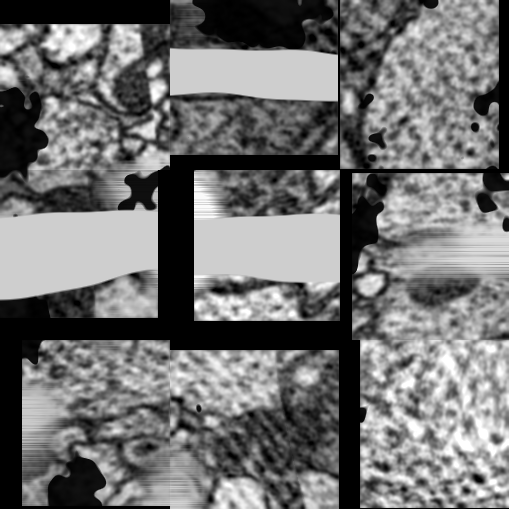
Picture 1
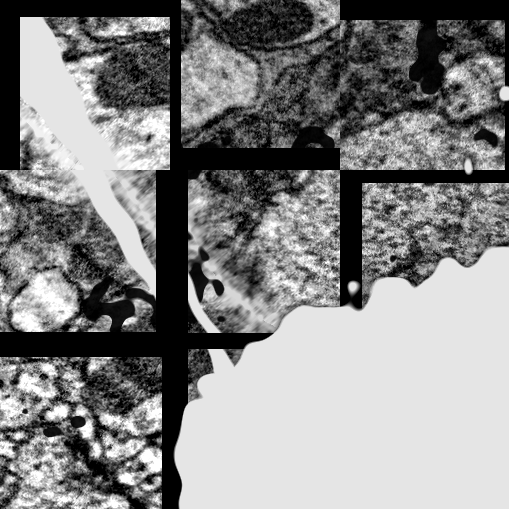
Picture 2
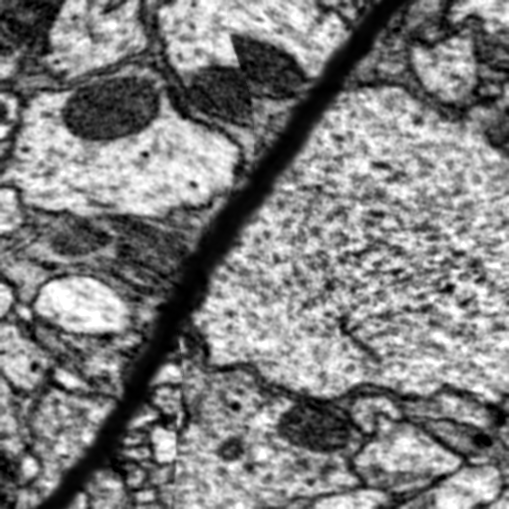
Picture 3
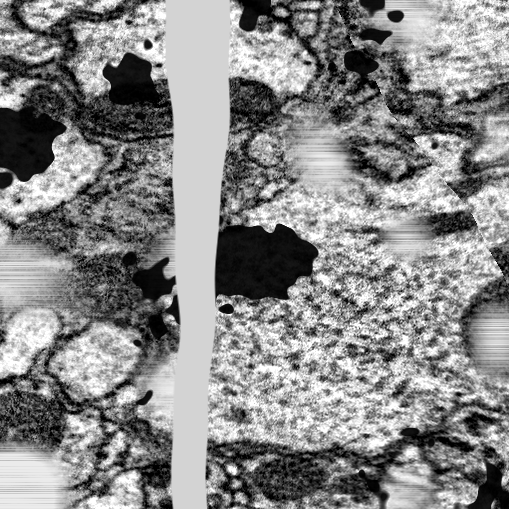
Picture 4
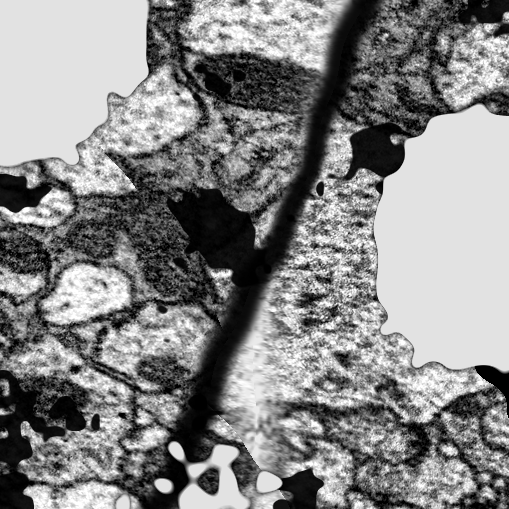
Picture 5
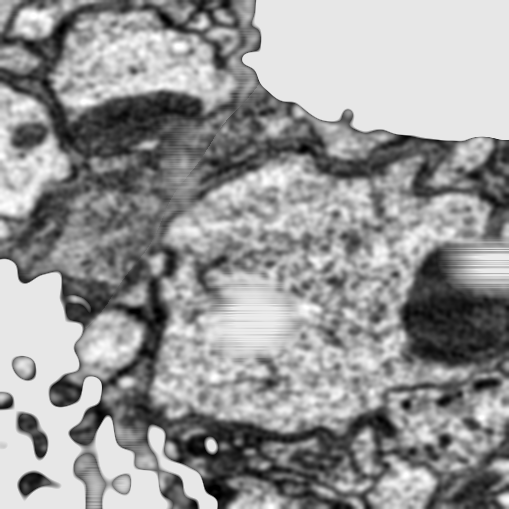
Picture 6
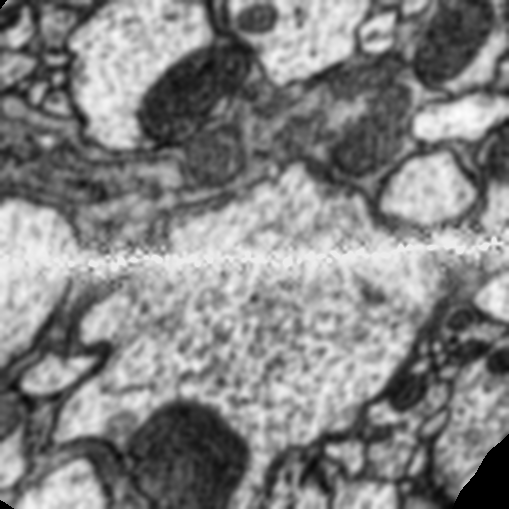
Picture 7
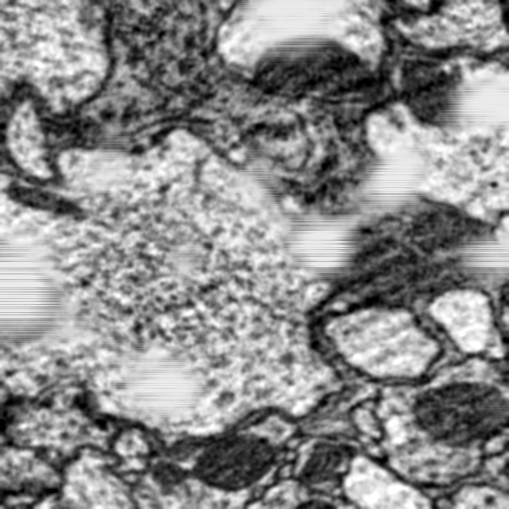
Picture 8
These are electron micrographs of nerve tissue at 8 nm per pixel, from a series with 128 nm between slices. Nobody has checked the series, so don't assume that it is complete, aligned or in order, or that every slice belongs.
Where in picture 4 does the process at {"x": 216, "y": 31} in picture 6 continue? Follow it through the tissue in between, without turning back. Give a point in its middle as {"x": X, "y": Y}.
{"x": 306, "y": 23}

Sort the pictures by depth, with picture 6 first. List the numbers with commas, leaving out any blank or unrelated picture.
6, 7, 4, 8, 5, 1, 3, 2

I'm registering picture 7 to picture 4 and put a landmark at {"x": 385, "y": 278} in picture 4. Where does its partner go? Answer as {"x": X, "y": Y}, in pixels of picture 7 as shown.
{"x": 183, "y": 331}

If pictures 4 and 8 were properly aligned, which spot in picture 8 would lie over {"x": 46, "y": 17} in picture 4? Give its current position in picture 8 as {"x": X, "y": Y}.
{"x": 424, "y": 2}

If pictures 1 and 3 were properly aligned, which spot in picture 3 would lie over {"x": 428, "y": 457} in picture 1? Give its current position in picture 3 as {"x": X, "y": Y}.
{"x": 383, "y": 240}

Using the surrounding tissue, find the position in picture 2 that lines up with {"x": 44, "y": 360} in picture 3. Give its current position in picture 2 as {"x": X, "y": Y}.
{"x": 20, "y": 387}

